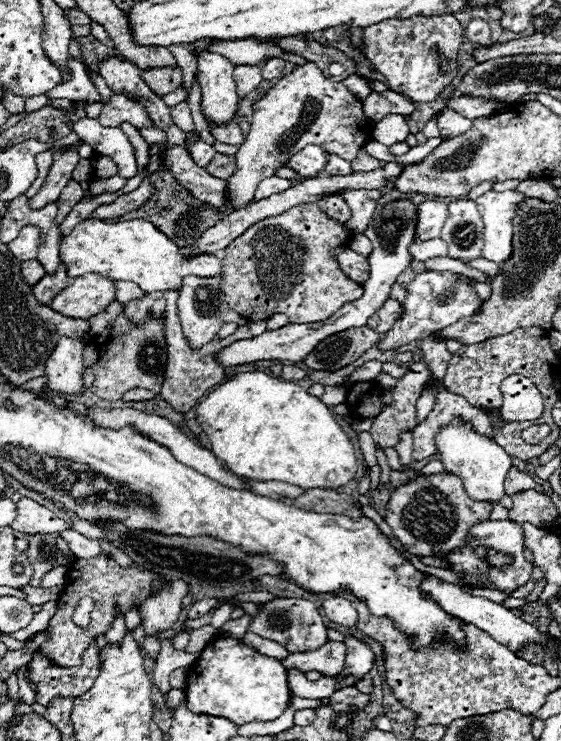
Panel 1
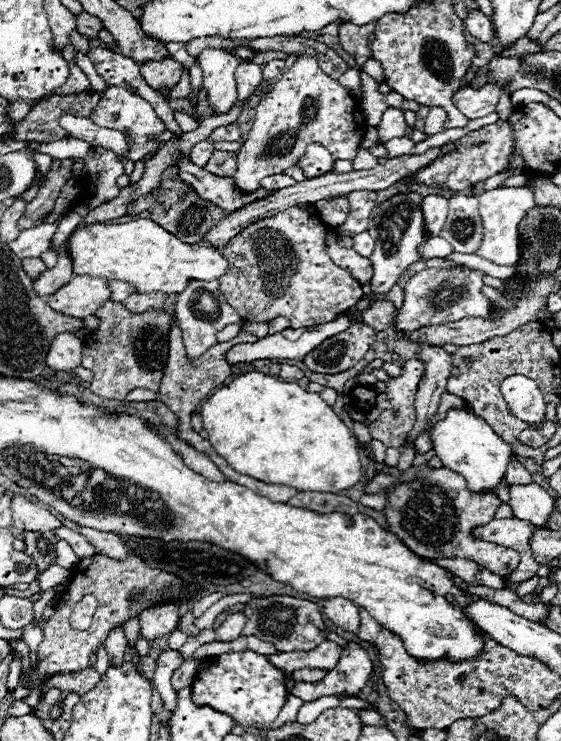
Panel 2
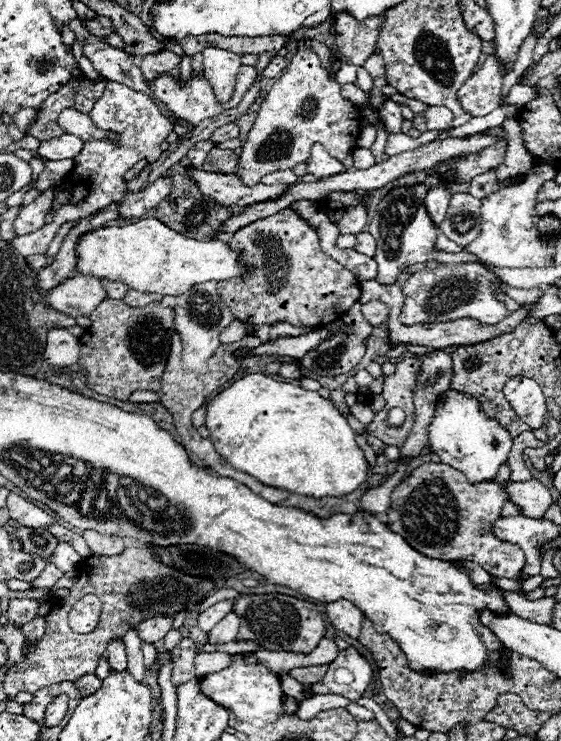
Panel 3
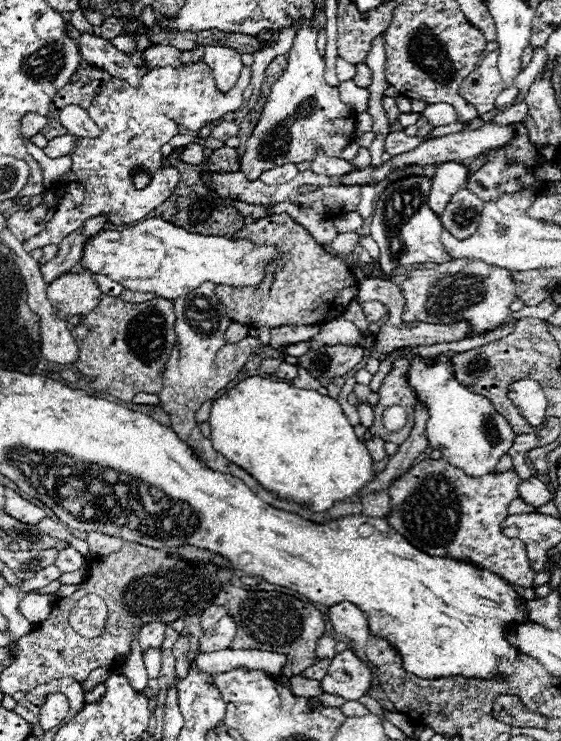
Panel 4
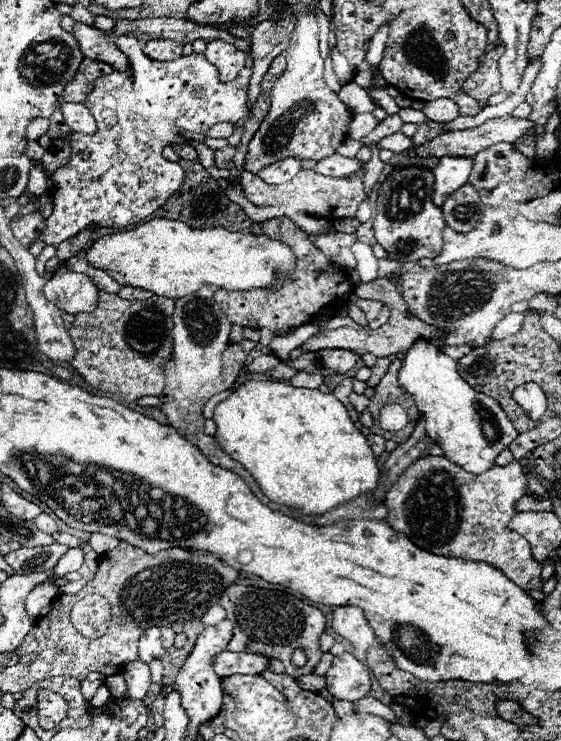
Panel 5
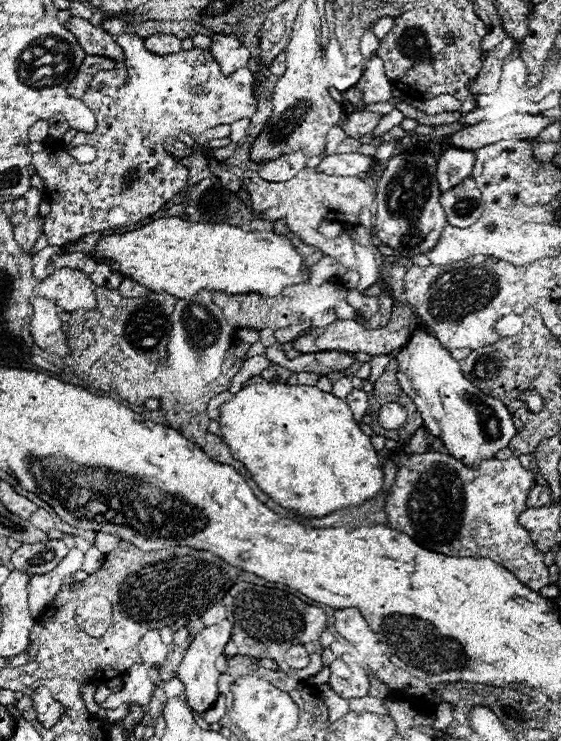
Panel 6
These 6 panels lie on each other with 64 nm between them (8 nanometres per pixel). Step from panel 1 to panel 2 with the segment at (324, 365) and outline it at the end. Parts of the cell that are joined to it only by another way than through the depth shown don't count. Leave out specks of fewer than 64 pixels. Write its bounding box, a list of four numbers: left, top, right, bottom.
[304,324,376,374]

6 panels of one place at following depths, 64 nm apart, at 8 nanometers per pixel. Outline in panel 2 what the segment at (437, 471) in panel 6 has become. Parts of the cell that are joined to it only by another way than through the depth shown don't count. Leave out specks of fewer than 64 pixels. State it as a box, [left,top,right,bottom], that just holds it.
[384,466,520,576]

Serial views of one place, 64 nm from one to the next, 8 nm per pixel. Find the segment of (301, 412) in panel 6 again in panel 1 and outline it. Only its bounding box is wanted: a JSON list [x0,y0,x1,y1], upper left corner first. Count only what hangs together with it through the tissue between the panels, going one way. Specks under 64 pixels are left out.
[196,372,356,490]

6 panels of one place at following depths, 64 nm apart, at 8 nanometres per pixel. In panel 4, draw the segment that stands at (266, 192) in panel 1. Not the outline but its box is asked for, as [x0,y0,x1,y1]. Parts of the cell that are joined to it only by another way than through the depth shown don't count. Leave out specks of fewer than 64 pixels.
[260,164,298,184]

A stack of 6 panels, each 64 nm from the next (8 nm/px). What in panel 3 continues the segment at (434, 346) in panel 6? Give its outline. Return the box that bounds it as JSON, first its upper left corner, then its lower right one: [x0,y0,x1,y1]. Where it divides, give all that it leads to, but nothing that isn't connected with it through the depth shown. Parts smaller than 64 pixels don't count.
[428,390,512,482]

